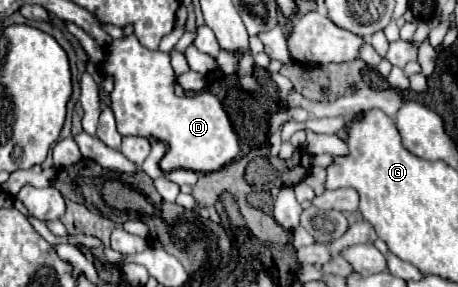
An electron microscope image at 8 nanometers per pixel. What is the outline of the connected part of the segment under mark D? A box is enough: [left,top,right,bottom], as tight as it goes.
[102,36,240,172]

